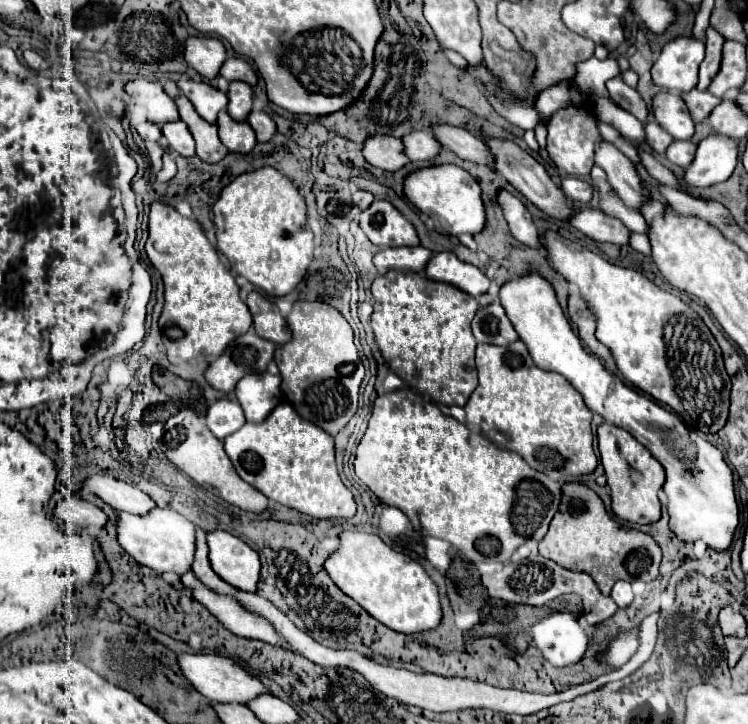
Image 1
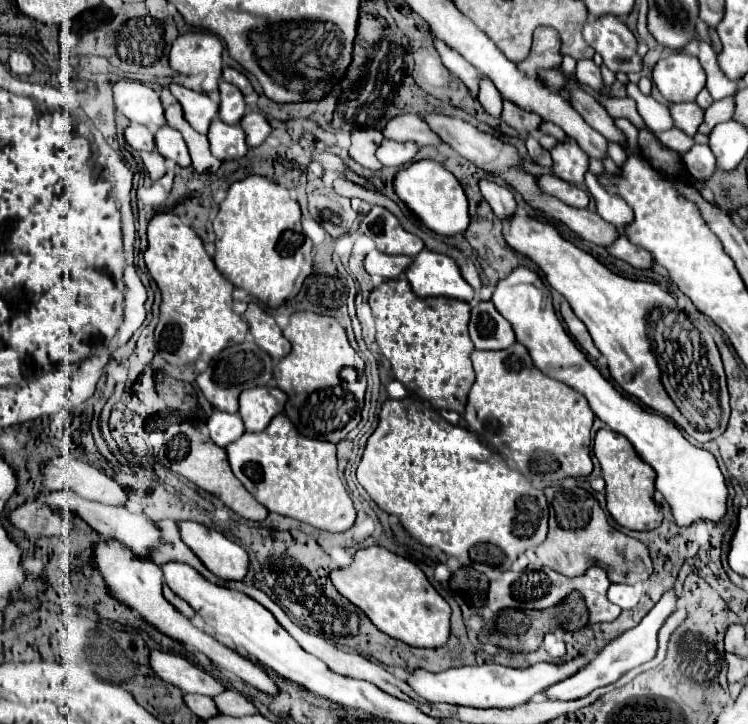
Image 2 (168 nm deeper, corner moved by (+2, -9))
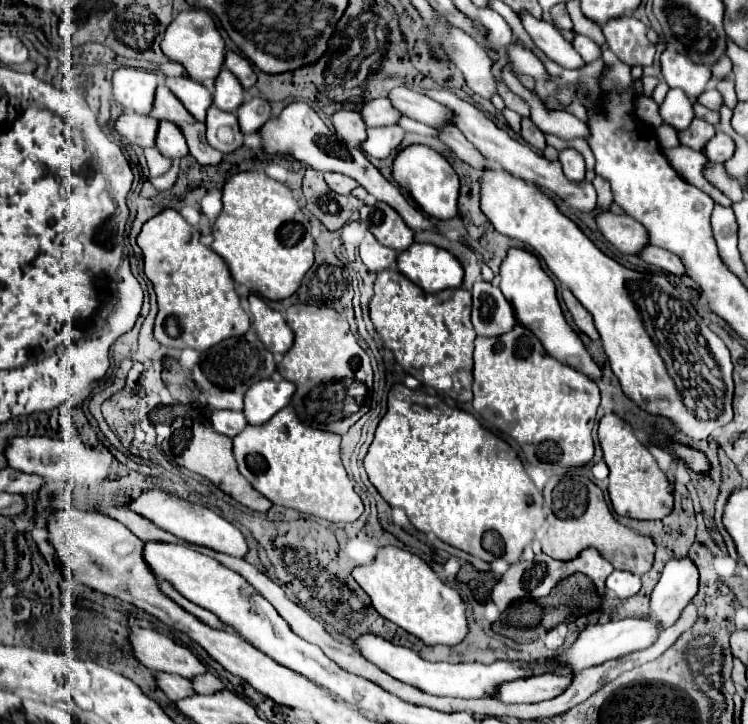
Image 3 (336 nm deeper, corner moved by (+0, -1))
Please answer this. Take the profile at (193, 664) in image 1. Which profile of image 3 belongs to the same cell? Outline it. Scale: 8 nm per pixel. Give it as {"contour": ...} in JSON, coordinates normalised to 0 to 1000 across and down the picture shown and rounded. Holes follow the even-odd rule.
{"contour":[[[184,865],[174,867],[174,892],[179,909],[201,925],[241,931],[246,936],[270,931],[275,925],[273,917],[249,892],[209,870]]]}

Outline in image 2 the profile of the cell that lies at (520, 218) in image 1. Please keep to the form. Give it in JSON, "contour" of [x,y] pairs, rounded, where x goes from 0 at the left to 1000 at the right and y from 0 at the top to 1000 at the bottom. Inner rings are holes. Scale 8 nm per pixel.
{"contour":[[[642,249],[642,265],[650,273],[650,279],[658,285],[660,296],[671,304],[679,307],[684,298],[693,296],[693,282],[687,276],[687,268],[676,260],[663,254],[660,249]]]}

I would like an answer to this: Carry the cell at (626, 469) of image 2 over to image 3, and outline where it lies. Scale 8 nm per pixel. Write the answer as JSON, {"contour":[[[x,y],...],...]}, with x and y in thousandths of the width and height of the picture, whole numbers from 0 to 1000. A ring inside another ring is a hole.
{"contour":[[[810,572],[799,586],[799,608],[807,622],[807,635],[816,646],[813,682],[821,707],[853,718],[880,718],[893,713],[901,696],[898,669],[890,655],[880,646],[880,638],[869,627],[869,622],[858,610],[853,610],[845,588],[824,572]]]}

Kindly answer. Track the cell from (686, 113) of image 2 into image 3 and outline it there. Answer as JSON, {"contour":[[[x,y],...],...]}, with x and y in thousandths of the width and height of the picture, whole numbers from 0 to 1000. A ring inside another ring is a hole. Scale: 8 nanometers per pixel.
{"contour":[[[952,122],[952,124],[944,124],[936,135],[933,135],[933,141],[939,141],[939,144],[944,144],[944,149],[952,149],[952,152],[963,152],[963,146],[968,144],[968,138],[965,138],[965,130],[957,124],[957,122]]]}

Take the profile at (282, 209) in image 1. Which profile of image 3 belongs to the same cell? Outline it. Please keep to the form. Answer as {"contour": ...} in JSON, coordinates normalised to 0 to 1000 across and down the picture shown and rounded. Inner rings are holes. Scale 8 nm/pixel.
{"contour":[[[318,238],[297,260],[297,293],[289,301],[283,326],[283,345],[299,356],[316,392],[326,392],[356,414],[377,414],[390,409],[420,365],[420,331],[401,307],[401,285],[388,260],[372,249],[358,246],[353,238]]]}

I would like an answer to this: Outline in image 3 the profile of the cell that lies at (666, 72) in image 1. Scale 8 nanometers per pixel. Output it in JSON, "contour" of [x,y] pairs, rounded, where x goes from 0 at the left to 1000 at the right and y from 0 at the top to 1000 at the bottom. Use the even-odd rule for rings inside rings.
{"contour":[[[890,66],[885,72],[882,86],[885,86],[885,105],[888,105],[890,116],[896,122],[914,124],[925,141],[930,133],[936,133],[944,124],[944,116],[952,108],[947,94],[928,88],[922,80],[906,75],[898,66]]]}

